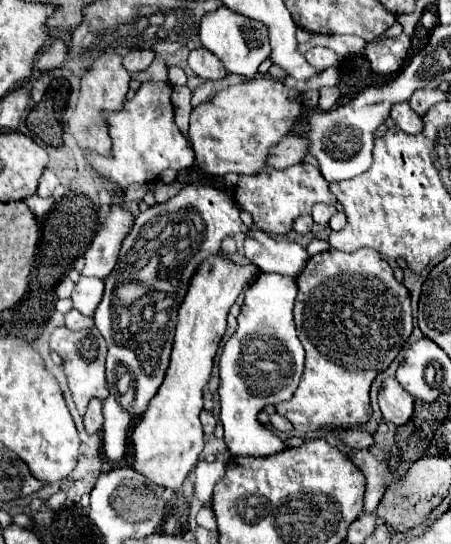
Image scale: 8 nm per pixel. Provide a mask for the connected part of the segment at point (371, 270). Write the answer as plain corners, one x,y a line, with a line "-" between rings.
330,248
312,256
298,274
296,286
298,296
294,304
294,322
298,338
306,348
306,366
292,400
276,404
278,414
286,416
294,424
294,430
302,434
316,432
320,428
356,428
366,424
372,416
368,392
374,378
390,366
412,334
410,292
394,278
390,264
370,248
354,252

